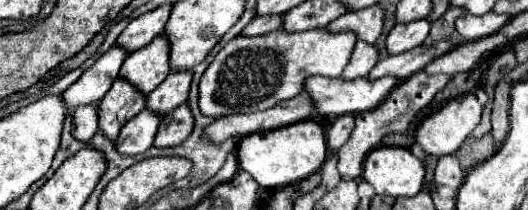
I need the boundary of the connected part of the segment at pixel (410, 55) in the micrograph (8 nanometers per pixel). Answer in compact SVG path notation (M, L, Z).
M440 41L434 43L430 47L414 47L414 51L396 55L396 57L386 57L382 59L368 75L370 81L382 79L382 77L396 77L396 79L408 79L410 75L422 71L432 59L444 55L446 51L450 51L454 47L452 41Z

